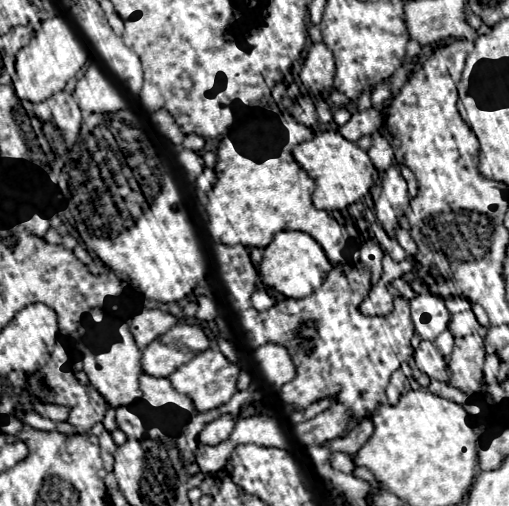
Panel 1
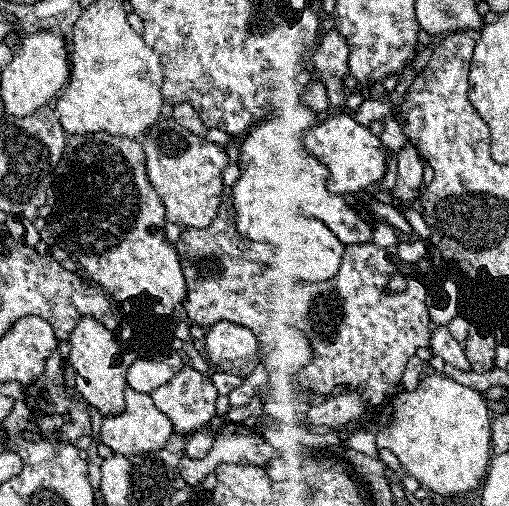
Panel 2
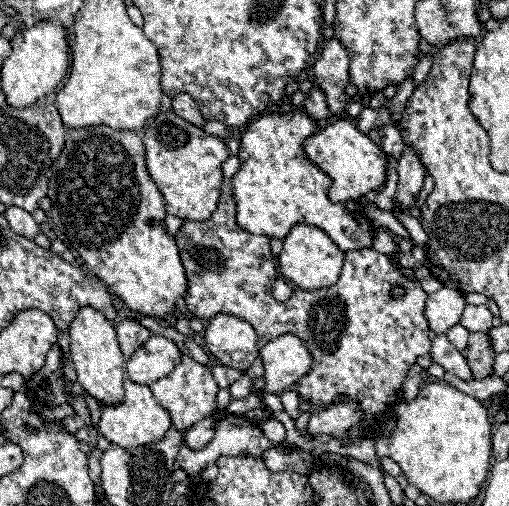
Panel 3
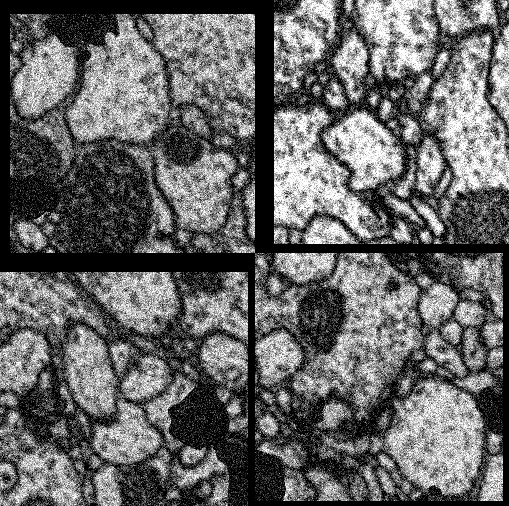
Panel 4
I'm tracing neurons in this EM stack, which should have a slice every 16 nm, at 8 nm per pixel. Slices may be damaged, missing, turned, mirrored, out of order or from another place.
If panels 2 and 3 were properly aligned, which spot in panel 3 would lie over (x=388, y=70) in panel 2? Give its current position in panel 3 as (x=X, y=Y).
(x=388, y=78)

